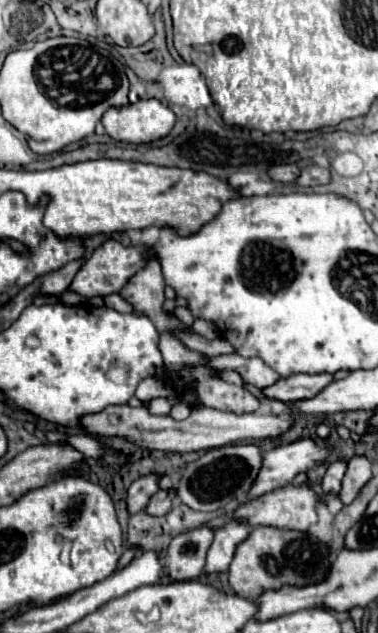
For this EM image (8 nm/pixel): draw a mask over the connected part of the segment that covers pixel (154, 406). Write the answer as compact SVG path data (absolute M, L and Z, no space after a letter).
M158 397L149 402L148 409L154 415L168 415L170 414L171 404L167 398Z

